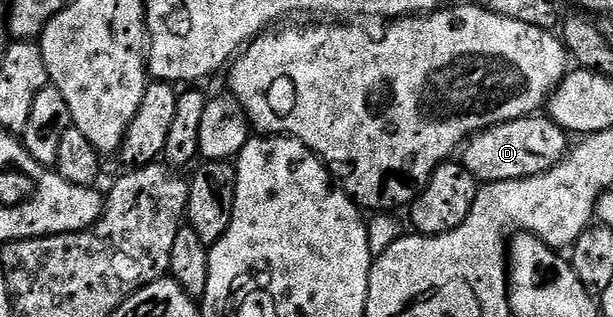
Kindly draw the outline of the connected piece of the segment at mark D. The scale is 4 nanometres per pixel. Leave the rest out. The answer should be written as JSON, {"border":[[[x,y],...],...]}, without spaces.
{"border":[[[534,114],[506,124],[496,124],[470,136],[463,145],[459,160],[481,184],[494,184],[543,174],[560,164],[570,147],[571,140],[565,129],[550,120],[548,115]]]}

